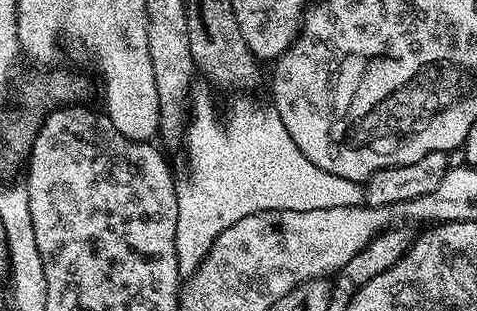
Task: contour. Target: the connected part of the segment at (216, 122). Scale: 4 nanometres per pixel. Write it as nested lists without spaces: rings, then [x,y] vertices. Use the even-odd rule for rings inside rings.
[[[197,87],[191,93],[191,112],[183,138],[189,174],[177,181],[175,255],[182,279],[188,279],[203,263],[219,234],[249,215],[263,211],[319,211],[364,202],[365,191],[358,182],[315,167],[295,147],[295,139],[287,135],[276,109],[260,109],[249,98],[252,96],[237,95],[225,122],[221,122],[213,110],[214,94],[205,89]]]

